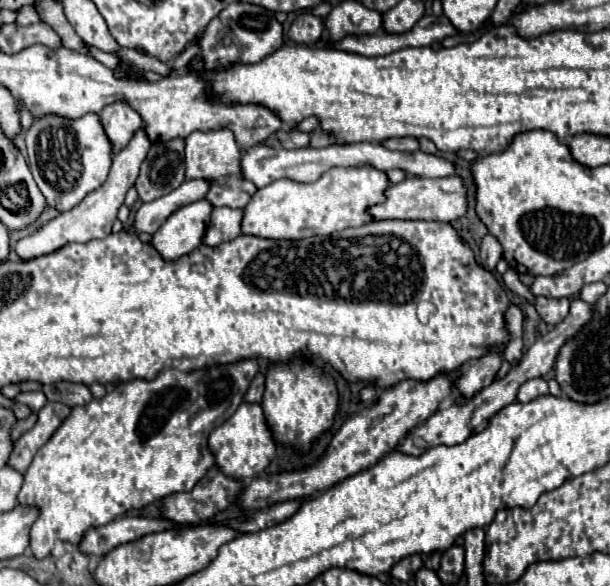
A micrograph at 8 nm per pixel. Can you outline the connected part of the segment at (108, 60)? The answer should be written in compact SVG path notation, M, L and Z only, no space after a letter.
M85 44L85 45L89 51L89 55L94 57L96 60L98 60L99 62L101 62L102 64L104 64L106 67L110 68L111 70L114 69L116 65L115 61L117 59L116 56L114 56L113 54L102 52L101 50L89 44Z

